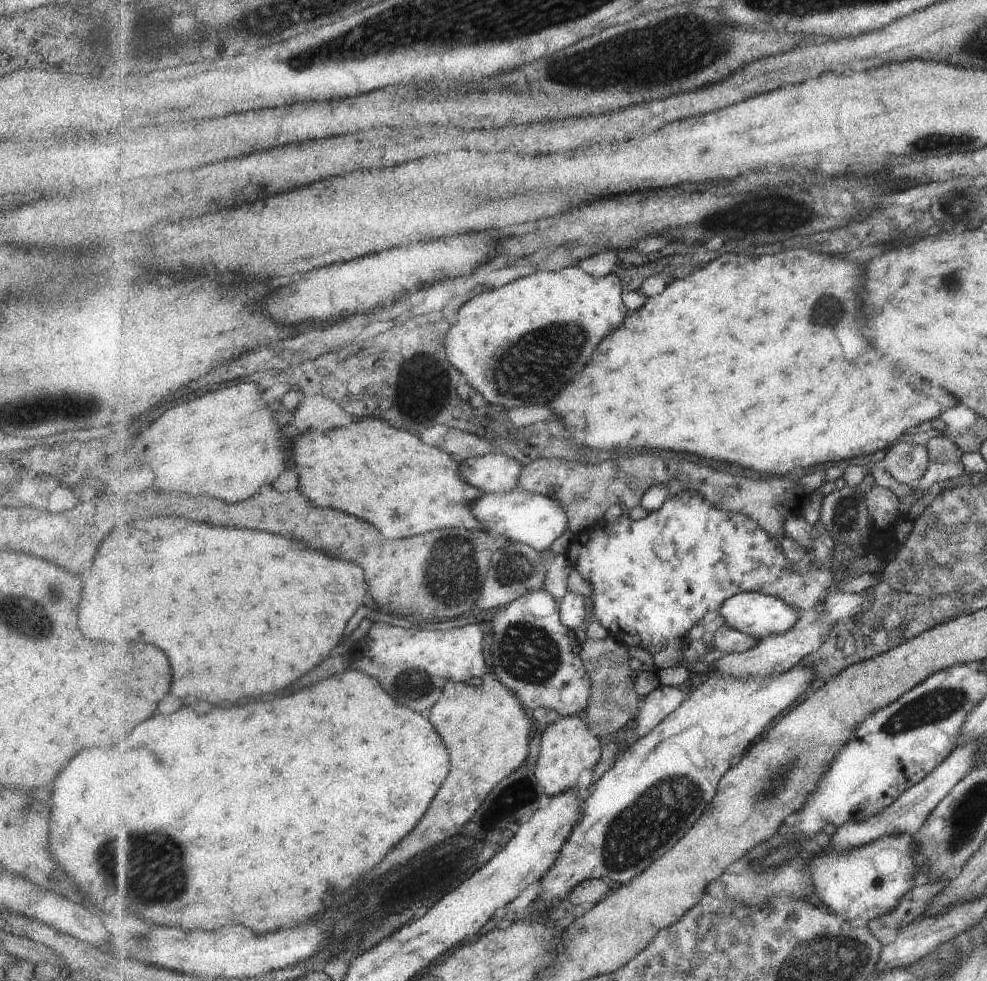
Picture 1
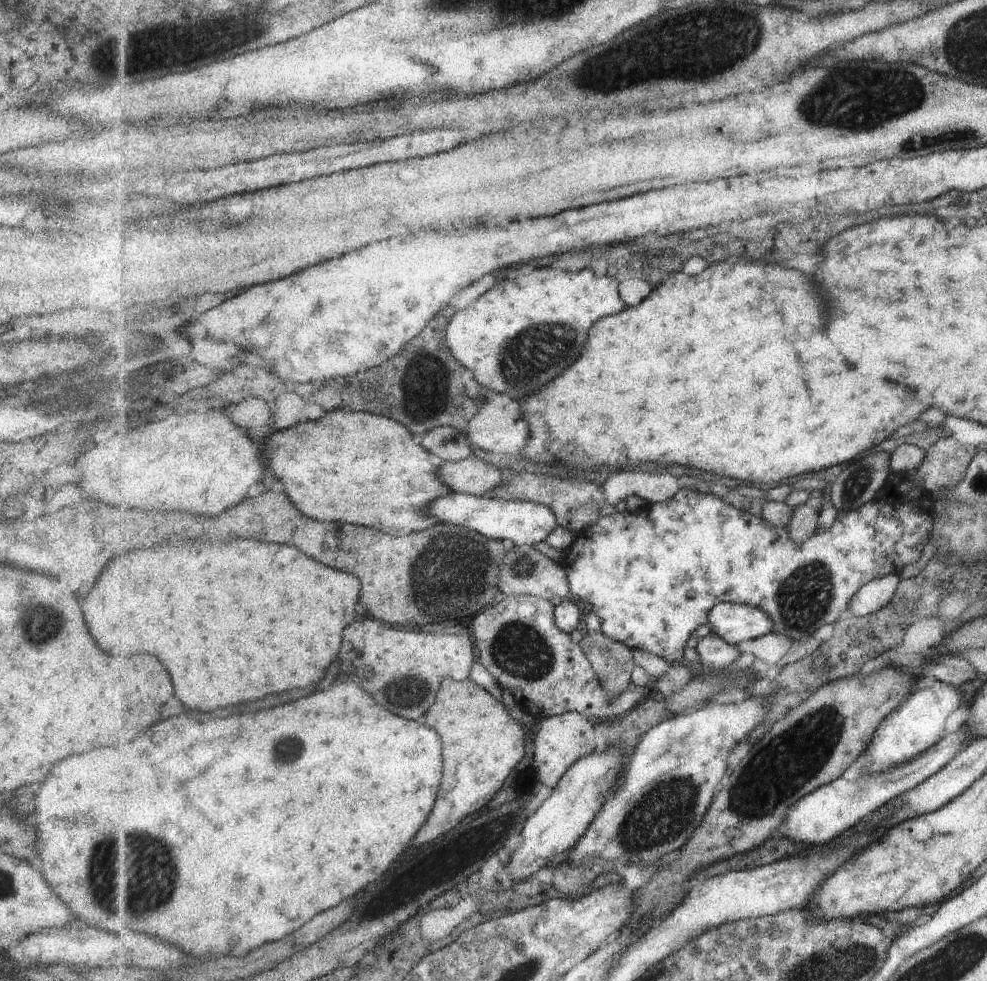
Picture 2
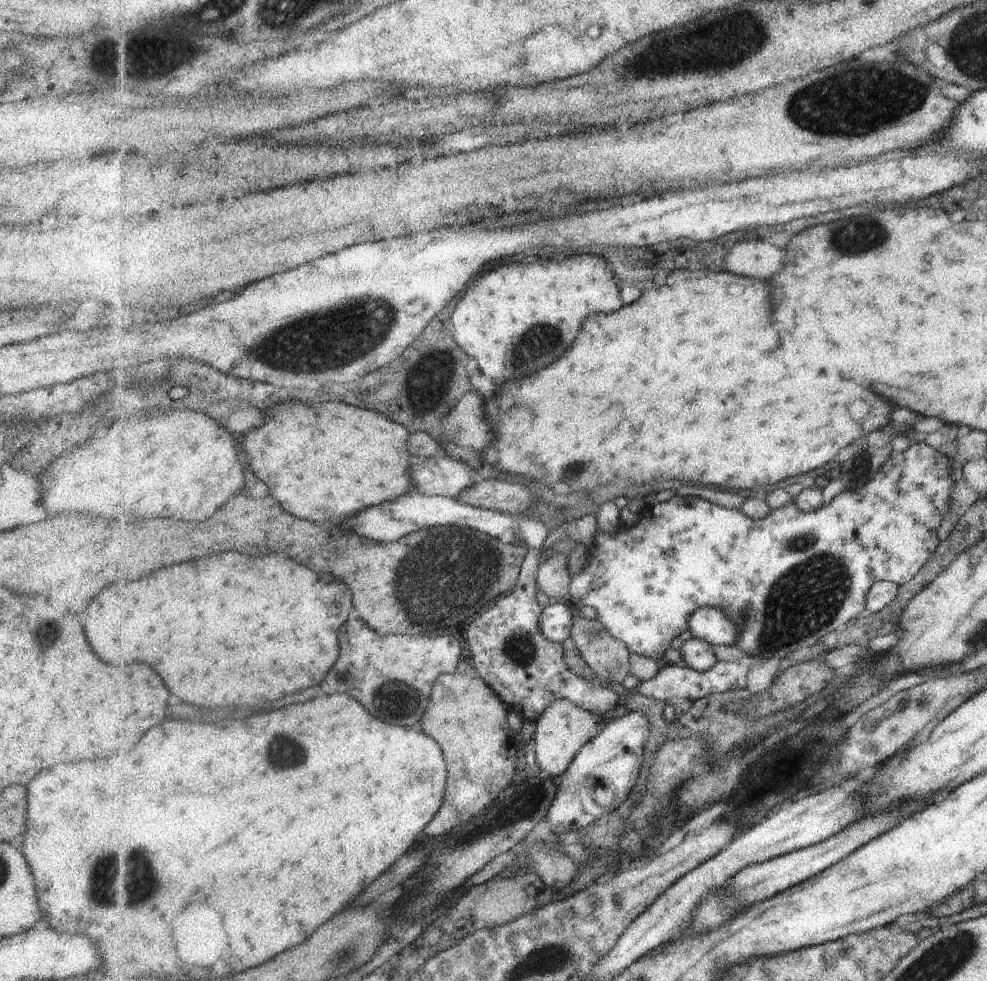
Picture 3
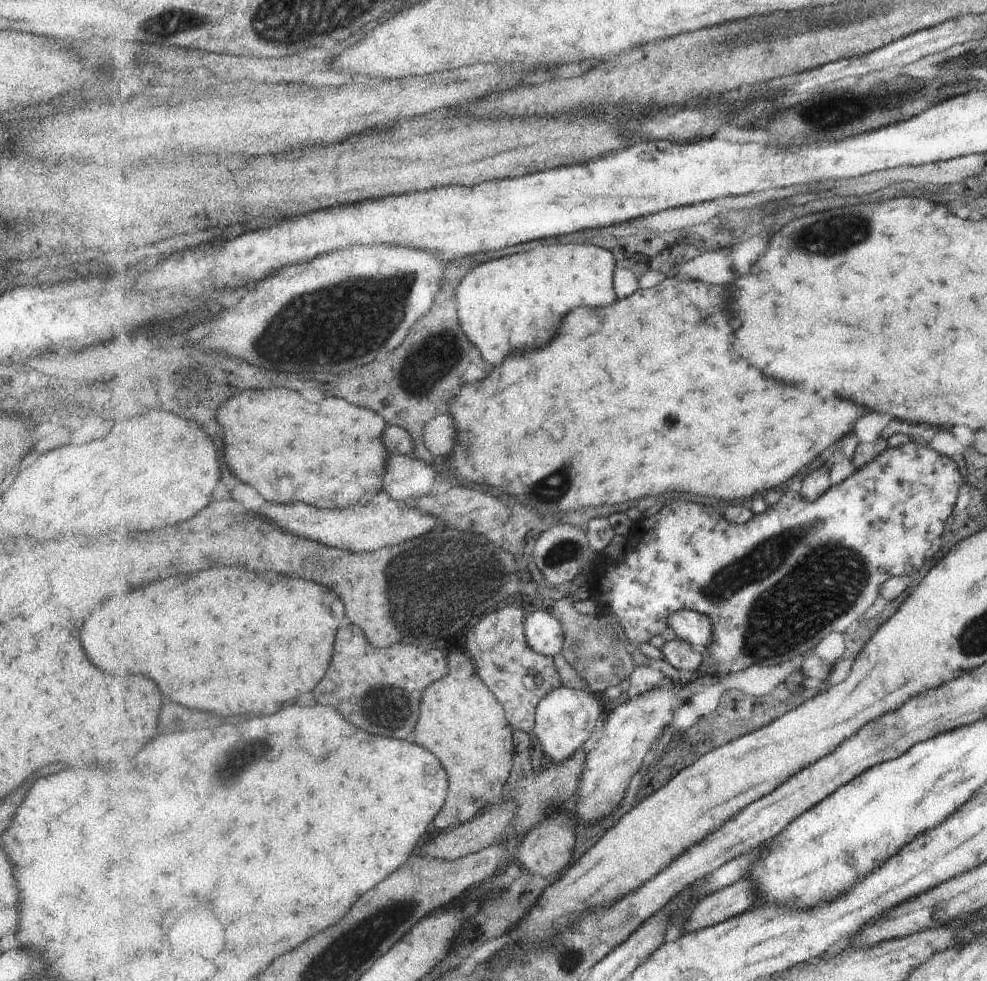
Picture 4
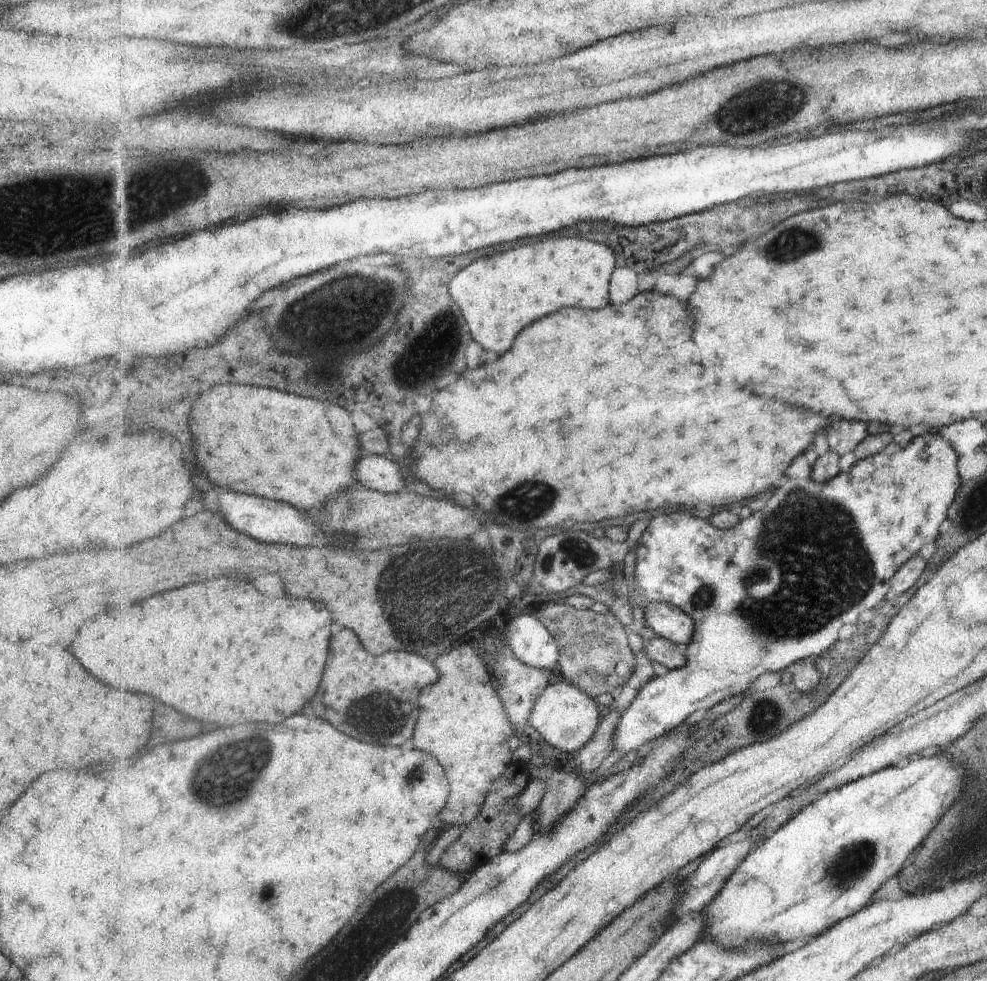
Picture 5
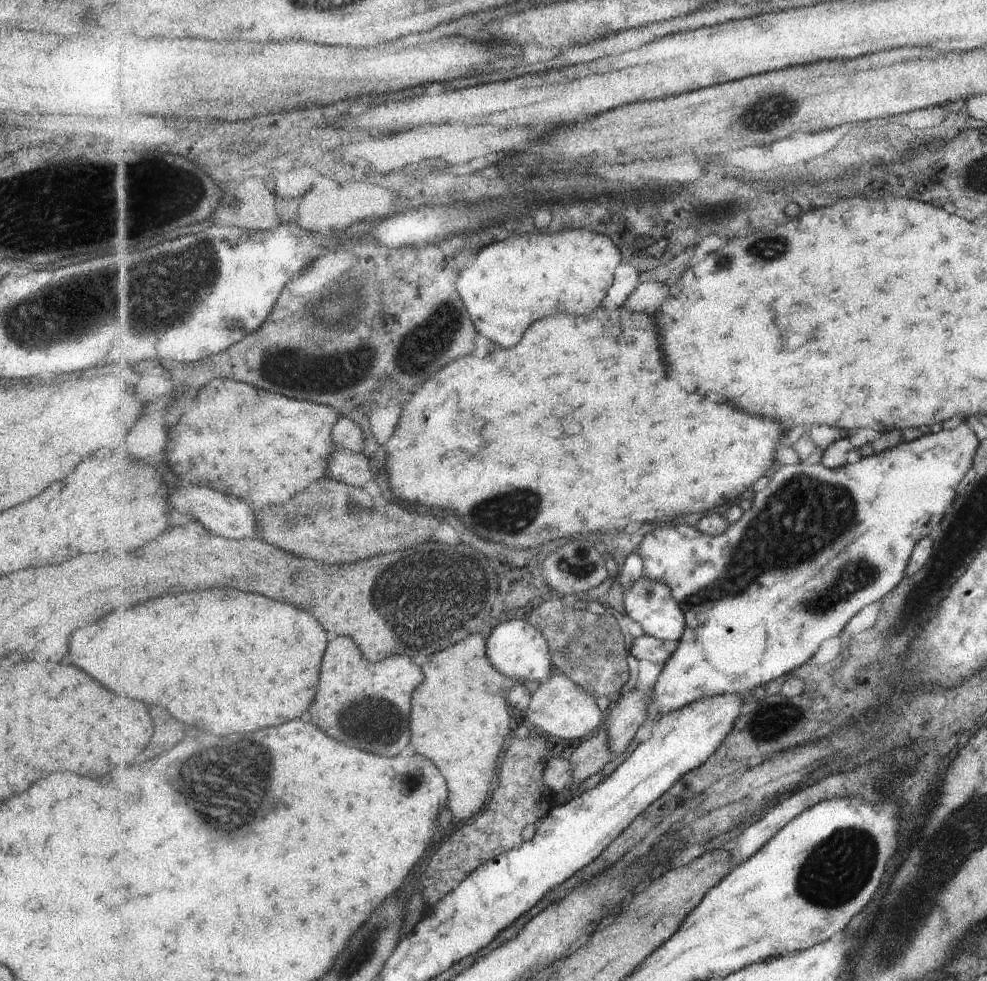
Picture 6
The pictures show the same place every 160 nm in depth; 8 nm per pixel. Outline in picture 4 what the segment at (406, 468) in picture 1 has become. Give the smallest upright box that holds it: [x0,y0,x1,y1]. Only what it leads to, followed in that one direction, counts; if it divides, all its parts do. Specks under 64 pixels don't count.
[216,387,390,509]

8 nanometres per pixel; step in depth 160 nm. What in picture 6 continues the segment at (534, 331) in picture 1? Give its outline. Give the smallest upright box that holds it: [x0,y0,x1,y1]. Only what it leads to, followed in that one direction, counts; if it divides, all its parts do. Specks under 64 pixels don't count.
[457,229,621,348]

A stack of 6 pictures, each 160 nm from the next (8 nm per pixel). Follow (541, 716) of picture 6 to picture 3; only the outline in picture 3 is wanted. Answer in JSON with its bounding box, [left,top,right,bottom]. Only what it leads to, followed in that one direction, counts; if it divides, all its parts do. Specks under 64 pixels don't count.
[533,699,602,780]

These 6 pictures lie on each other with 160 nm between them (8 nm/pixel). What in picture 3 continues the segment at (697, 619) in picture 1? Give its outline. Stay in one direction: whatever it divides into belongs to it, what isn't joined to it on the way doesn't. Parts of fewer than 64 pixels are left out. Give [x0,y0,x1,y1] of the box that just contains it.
[570,442,953,660]

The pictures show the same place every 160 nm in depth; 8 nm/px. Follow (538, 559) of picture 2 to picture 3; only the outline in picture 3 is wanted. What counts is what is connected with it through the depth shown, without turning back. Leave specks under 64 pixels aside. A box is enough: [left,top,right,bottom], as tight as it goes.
[538,552,572,600]

